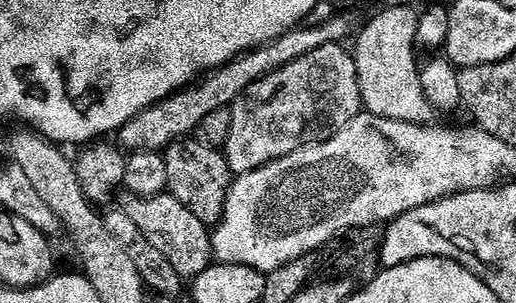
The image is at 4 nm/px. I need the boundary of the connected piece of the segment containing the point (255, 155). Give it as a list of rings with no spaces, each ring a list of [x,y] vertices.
[[[341,43],[321,45],[321,49],[313,49],[313,53],[305,53],[305,57],[293,61],[293,65],[285,65],[285,69],[277,69],[277,73],[245,89],[243,96],[230,108],[232,128],[229,129],[225,146],[227,164],[236,176],[256,171],[281,157],[289,157],[289,153],[310,147],[312,143],[323,143],[327,139],[332,139],[363,110],[361,85],[357,77],[354,54]]]

